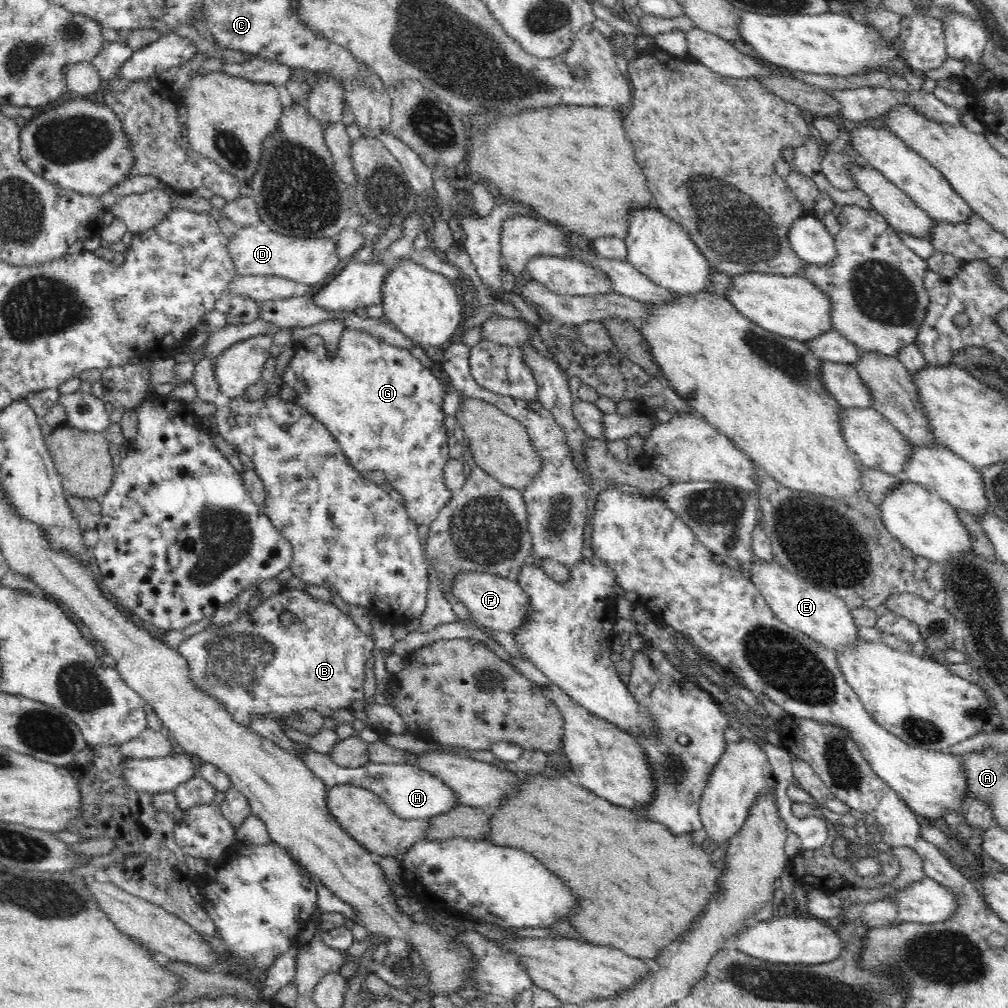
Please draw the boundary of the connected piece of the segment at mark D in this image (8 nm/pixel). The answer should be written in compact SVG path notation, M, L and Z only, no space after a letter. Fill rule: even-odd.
M254 225L239 227L229 238L230 255L234 261L234 267L238 275L242 276L279 276L288 280L294 280L308 286L313 286L322 282L330 273L334 273L334 268L340 264L340 259L336 254L336 241L334 238L294 238L284 236L270 230L258 230Z

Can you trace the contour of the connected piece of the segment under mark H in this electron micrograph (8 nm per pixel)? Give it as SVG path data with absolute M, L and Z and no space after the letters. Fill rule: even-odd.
M308 749L299 758L307 767L321 778L326 786L352 785L367 788L378 795L390 807L390 810L406 820L429 819L430 817L448 812L453 806L460 805L457 796L447 784L429 772L418 768L416 764L386 764L368 762L356 768L338 766L328 756L315 750Z

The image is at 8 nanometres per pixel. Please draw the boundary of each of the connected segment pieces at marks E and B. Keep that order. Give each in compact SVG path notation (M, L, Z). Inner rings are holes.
M756 558L749 567L754 587L762 594L773 614L788 627L806 634L811 640L835 652L846 650L846 647L862 640L857 634L858 625L854 623L846 601L842 598L808 584L776 560L766 562Z
M286 589L280 593L272 594L272 596L265 598L264 602L258 606L254 611L247 612L235 621L233 624L224 627L208 627L203 632L200 632L192 637L185 638L178 646L178 653L186 660L188 667L190 668L190 679L194 681L194 686L198 689L208 693L208 695L218 700L222 706L226 707L226 710L230 712L232 718L236 719L238 725L242 725L246 728L252 726L251 718L258 713L258 715L264 715L270 717L270 719L276 720L276 722L283 727L287 726L284 723L284 719L296 718L298 713L304 709L314 710L324 718L329 717L332 712L340 710L340 708L346 708L350 702L358 702L364 700L364 670L366 668L366 662L374 654L374 639L363 634L356 624L354 624L352 618L342 614L340 610L332 603L326 604L310 596L309 593L302 590ZM283 611L290 611L294 613L296 620L289 626L283 626L280 622L280 617Z

